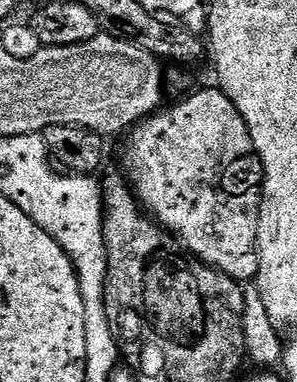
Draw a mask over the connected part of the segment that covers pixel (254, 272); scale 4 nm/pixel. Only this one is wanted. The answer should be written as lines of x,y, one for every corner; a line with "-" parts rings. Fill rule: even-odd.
213,88
202,89
184,98
179,105
171,109
163,108
133,126
132,132
125,138
126,158
122,161
126,168
124,177
139,206
167,234
174,236
175,233
183,241
181,244
194,252
191,254
197,260
219,269
233,281
250,283
258,275
262,164
240,111
221,88

